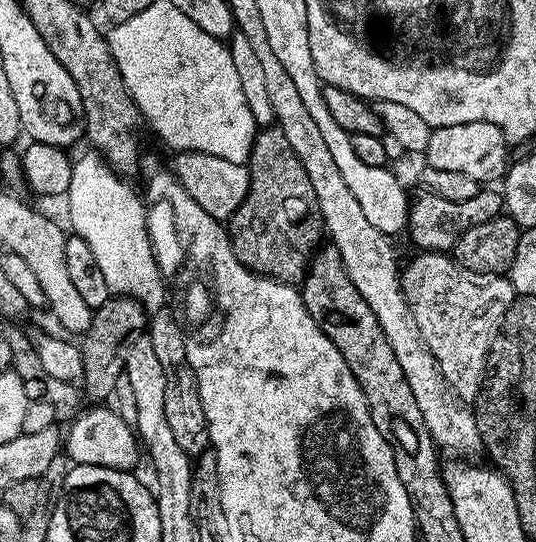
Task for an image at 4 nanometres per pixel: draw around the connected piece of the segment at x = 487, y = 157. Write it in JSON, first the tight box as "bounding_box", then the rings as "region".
{"bounding_box":[423,123,510,183],"region":[[[458,123],[454,127],[433,129],[423,156],[429,169],[458,171],[481,183],[496,183],[503,178],[510,164],[510,142],[494,123]]]}

